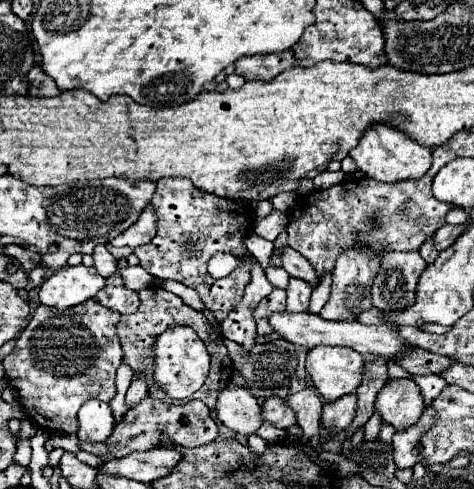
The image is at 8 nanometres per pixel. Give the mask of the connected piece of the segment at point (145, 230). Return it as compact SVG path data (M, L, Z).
M148 205L144 209L144 213L140 215L140 219L134 223L134 227L130 227L124 233L120 233L118 237L114 237L110 241L110 245L114 245L114 247L128 245L128 247L134 249L134 247L140 247L140 245L152 241L154 233L156 233L156 215L154 215L154 211Z

